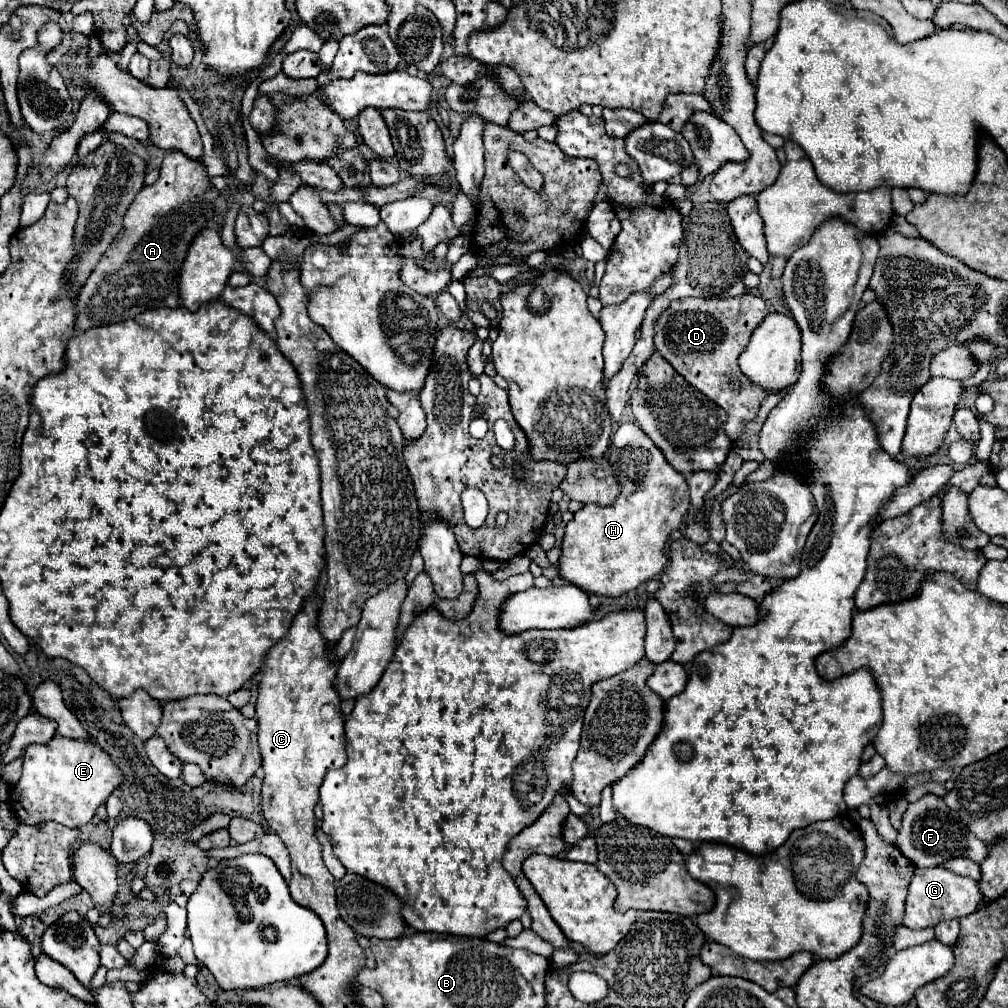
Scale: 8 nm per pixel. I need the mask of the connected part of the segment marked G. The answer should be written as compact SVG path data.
M942 866L916 868L910 888L908 888L902 924L908 928L934 928L942 920L964 918L964 916L976 912L980 902L982 902L982 894L980 894L976 880L962 878Z

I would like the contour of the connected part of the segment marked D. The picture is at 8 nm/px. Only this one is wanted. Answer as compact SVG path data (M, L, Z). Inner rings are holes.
M748 292L734 298L682 298L670 304L654 328L656 350L694 388L728 412L726 434L732 440L744 432L746 422L758 414L760 402L768 396L768 392L752 384L736 364L740 352L748 346L754 328L762 324L768 312L768 304L760 296ZM734 380L740 382L740 388L732 388Z

